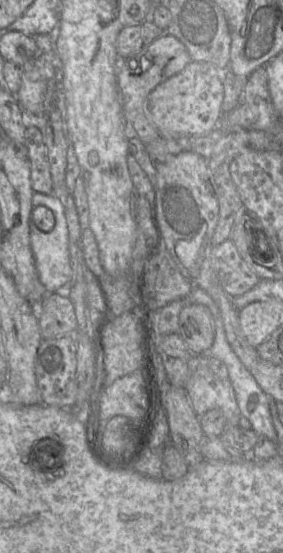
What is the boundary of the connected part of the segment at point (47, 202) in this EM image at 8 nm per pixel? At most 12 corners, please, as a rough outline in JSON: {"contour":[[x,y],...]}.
{"contour":[[34,192],[32,206],[49,208],[50,232],[30,221],[30,245],[47,293],[72,278],[64,205],[56,194]]}

